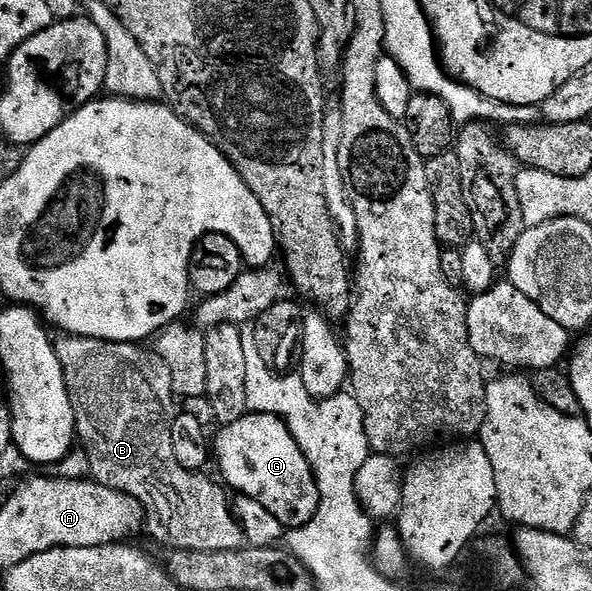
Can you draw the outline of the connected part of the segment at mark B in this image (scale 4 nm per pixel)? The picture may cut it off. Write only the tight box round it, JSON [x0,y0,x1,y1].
[54,334,245,552]

